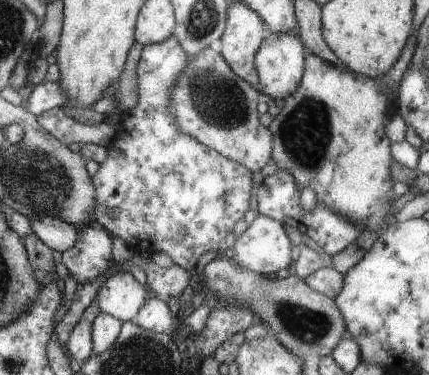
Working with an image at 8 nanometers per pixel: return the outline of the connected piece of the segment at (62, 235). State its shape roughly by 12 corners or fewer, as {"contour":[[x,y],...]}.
{"contour":[[59,217],[29,219],[33,233],[51,250],[67,251],[80,227]]}

